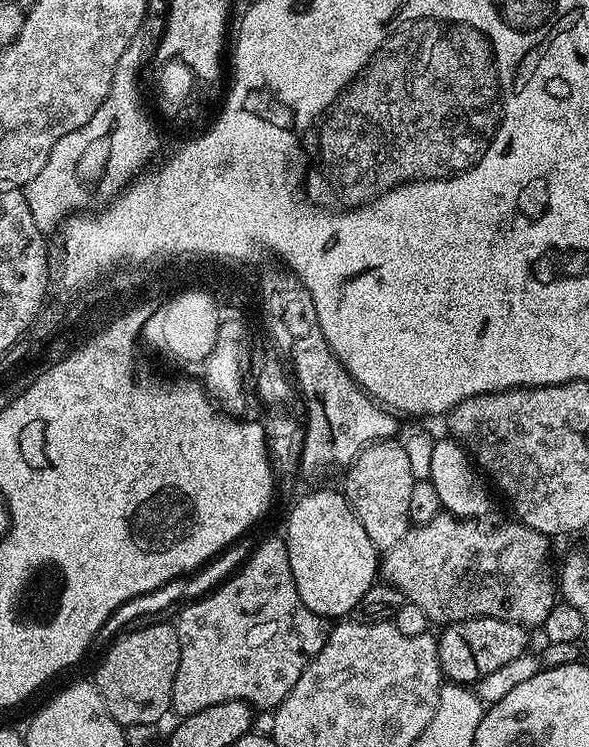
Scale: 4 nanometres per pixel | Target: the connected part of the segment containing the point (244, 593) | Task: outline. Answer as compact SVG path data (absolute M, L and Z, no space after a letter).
M284 538L262 541L256 553L253 551L238 571L215 591L195 602L185 603L180 609L180 617L174 620L180 643L180 661L178 674L174 674L171 707L171 711L177 712L180 718L198 714L198 710L206 710L206 706L218 706L218 702L235 700L246 702L256 710L274 710L286 694L294 690L294 682L302 678L302 670L306 670L318 650L326 646L330 631L329 621L314 614L314 610L302 602L302 594L298 594L298 586L290 570L288 542Z

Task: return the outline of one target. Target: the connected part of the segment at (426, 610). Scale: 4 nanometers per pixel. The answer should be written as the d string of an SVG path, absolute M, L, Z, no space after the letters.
M442 514L438 518L434 518L434 522L426 522L425 524L409 527L406 538L402 538L402 542L398 542L398 546L389 548L383 553L382 559L378 564L379 571L387 583L394 585L398 590L402 590L407 603L421 608L422 614L426 614L426 618L433 625L447 626L456 624L460 620L473 620L481 616L482 618L502 618L506 622L520 624L529 630L539 629L546 622L546 614L550 614L550 610L558 603L558 580L554 575L554 564L552 568L552 552L548 549L548 544L550 544L549 537L543 536L538 530L519 522L500 524L497 528L492 524L484 523L488 522L483 519L461 520L458 516Z

